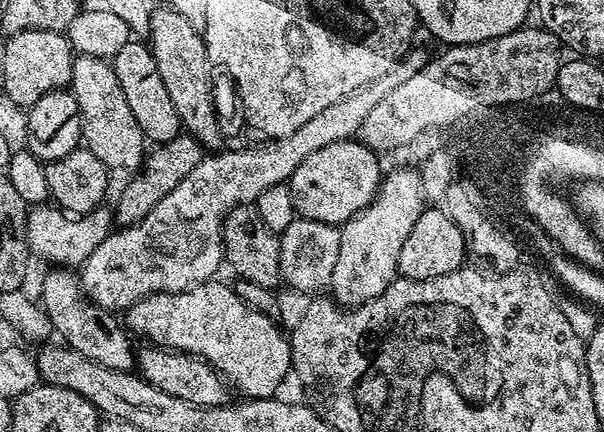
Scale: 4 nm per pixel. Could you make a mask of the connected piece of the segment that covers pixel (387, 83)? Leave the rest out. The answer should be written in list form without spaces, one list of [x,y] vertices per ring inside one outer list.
[[[406,48],[400,56],[393,60],[391,67],[387,68],[376,79],[369,80],[367,84],[353,88],[352,95],[346,100],[335,103],[329,109],[322,110],[317,117],[306,122],[301,130],[296,131],[286,140],[277,141],[275,144],[265,144],[260,148],[248,148],[246,150],[222,150],[206,157],[152,210],[136,225],[123,227],[108,235],[106,242],[86,258],[86,262],[79,269],[80,287],[84,295],[92,303],[111,312],[127,311],[154,293],[160,292],[187,292],[193,288],[209,283],[220,264],[224,262],[224,219],[236,208],[253,205],[255,200],[266,190],[278,184],[287,183],[294,172],[310,154],[328,146],[332,142],[353,139],[370,110],[374,108],[392,89],[398,87],[398,80],[405,80],[417,70],[417,65],[412,62],[413,53]]]

